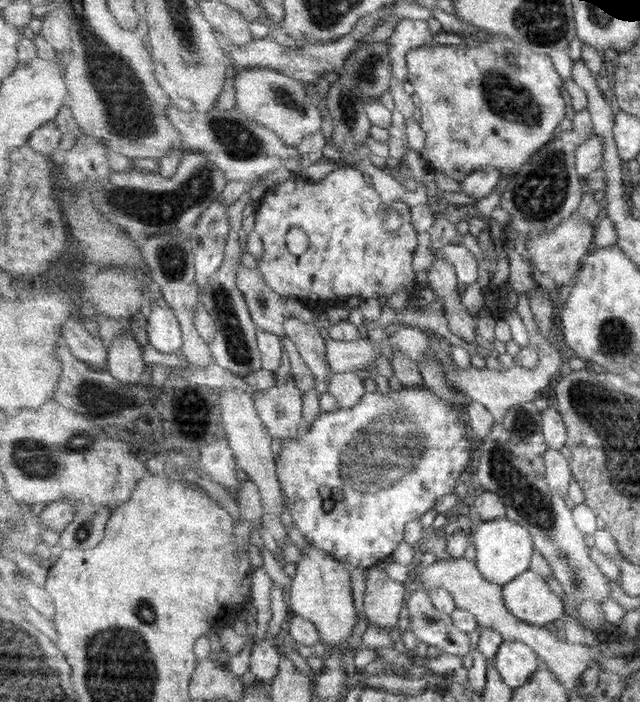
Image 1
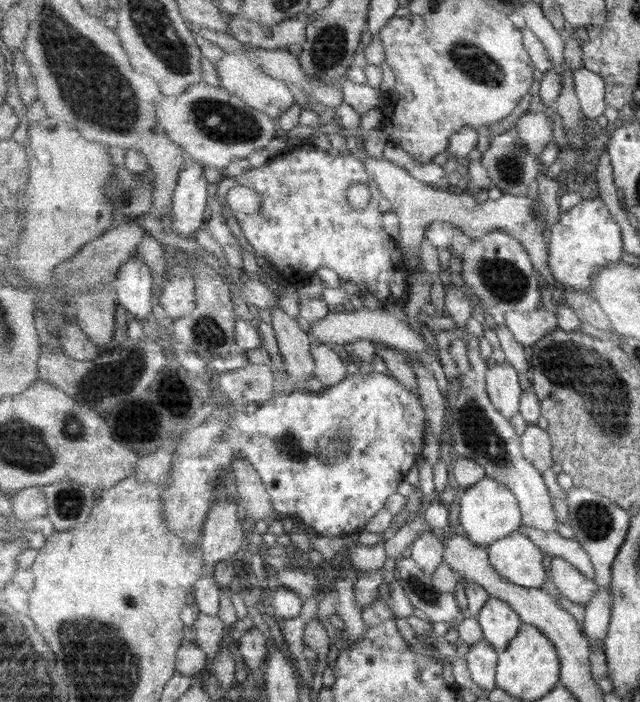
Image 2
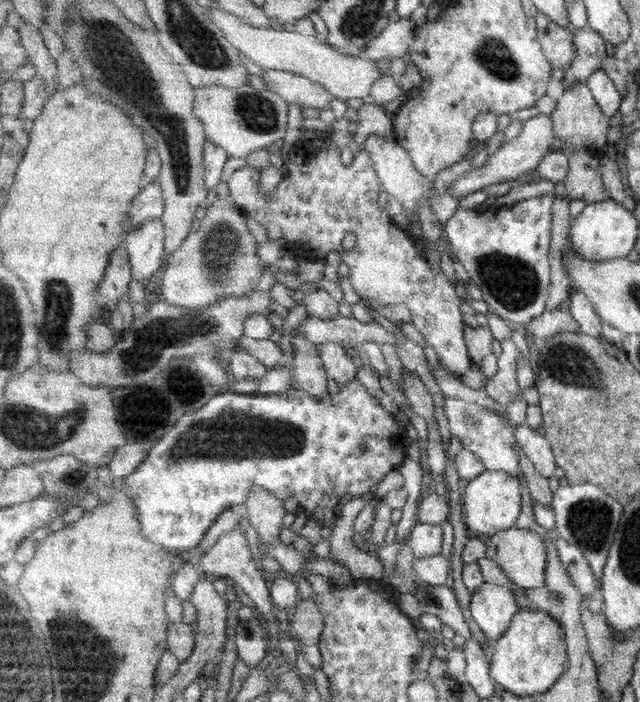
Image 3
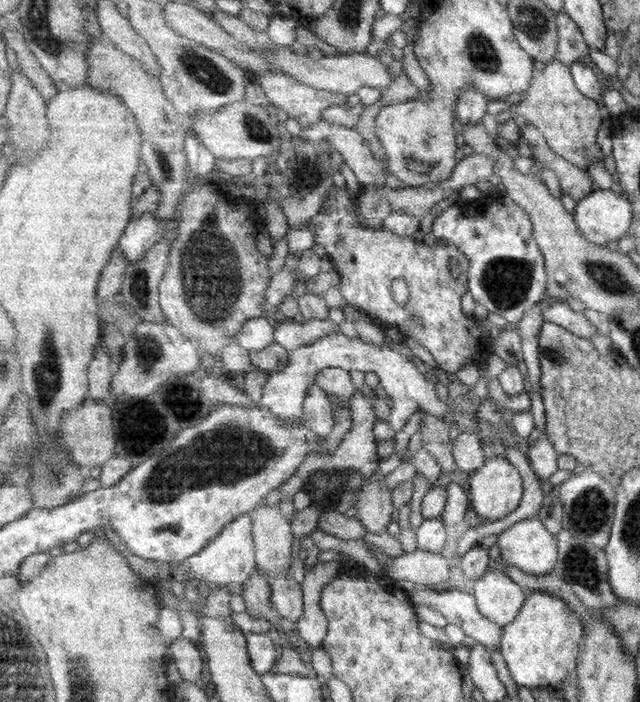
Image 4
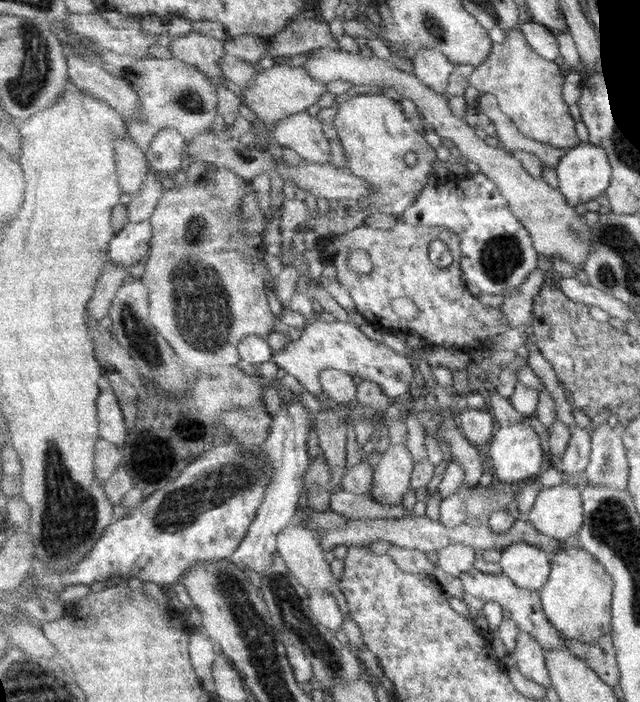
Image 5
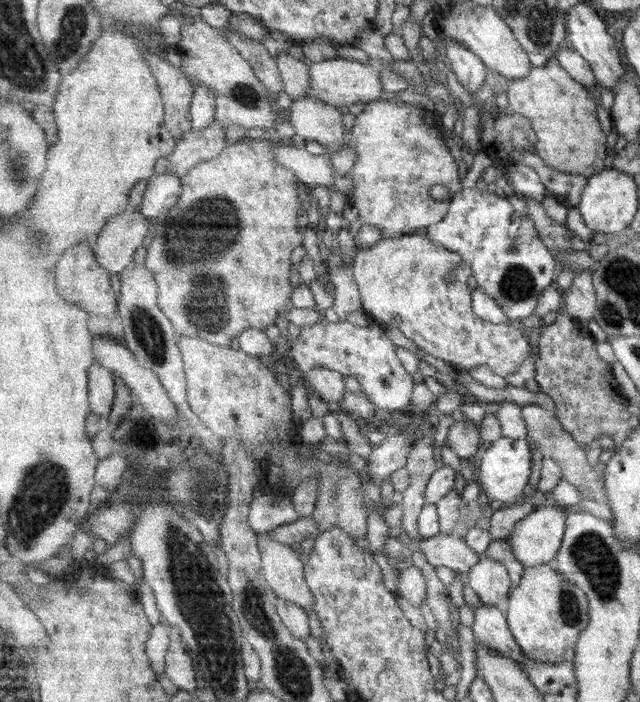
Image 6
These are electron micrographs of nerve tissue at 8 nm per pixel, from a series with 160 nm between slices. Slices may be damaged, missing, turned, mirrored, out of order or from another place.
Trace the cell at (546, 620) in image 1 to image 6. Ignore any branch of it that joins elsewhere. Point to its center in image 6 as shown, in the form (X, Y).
(536, 540)

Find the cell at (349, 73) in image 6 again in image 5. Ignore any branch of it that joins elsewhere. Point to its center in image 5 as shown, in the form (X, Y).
(280, 92)

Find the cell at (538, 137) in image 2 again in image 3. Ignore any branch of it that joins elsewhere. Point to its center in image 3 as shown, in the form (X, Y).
(522, 155)

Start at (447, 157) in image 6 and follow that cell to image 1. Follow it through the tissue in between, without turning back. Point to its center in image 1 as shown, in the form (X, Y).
(495, 104)

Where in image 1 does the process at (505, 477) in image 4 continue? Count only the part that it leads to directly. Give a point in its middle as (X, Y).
(505, 550)

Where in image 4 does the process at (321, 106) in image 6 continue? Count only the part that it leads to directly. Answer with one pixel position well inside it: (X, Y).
(350, 144)

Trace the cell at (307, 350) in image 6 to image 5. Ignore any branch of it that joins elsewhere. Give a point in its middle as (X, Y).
(344, 346)

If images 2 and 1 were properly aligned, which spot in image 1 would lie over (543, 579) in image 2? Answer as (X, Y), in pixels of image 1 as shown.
(558, 613)

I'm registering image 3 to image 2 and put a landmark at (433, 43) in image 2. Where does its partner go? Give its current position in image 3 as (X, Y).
(453, 41)

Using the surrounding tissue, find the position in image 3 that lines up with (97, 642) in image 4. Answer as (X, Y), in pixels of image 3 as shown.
(90, 627)

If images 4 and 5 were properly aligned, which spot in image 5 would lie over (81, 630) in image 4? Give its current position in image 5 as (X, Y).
(120, 662)

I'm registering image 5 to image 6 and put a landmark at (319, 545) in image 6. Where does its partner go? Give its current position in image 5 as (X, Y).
(346, 543)

